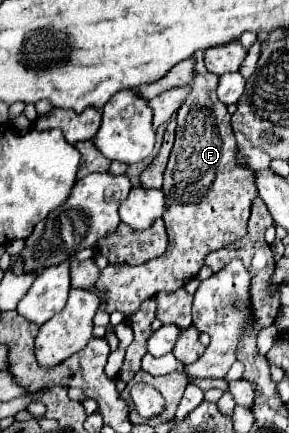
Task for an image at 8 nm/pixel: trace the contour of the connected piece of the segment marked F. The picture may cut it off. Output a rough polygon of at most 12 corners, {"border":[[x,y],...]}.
{"border":[[195,53],[165,169],[169,247],[107,265],[107,311],[197,277],[247,233],[255,173],[237,163],[219,75]]}

